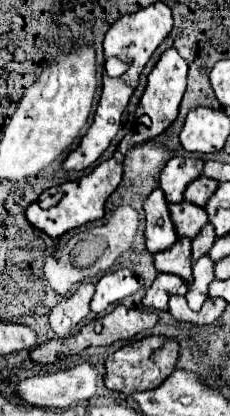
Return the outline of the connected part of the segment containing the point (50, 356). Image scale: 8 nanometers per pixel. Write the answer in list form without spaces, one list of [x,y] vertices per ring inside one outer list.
[[[51,340],[51,342],[31,348],[29,358],[31,358],[31,362],[37,362],[37,364],[53,364],[59,358],[59,348],[61,348],[61,342]]]

